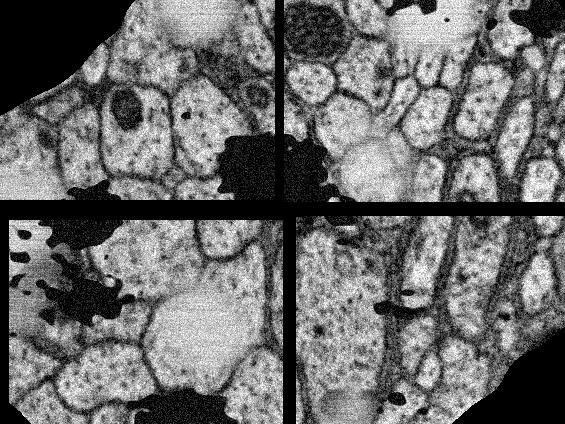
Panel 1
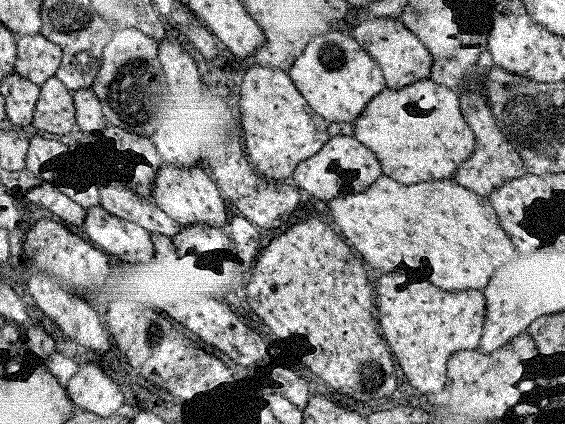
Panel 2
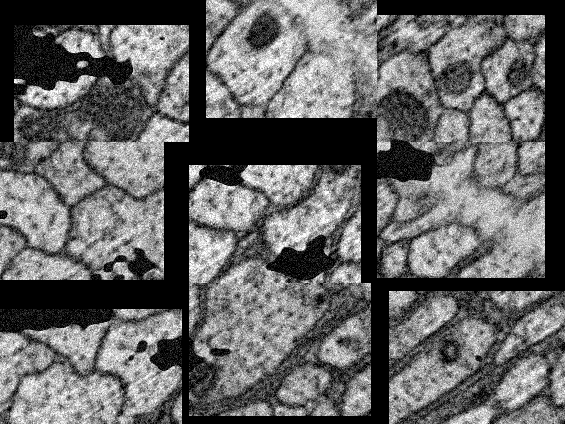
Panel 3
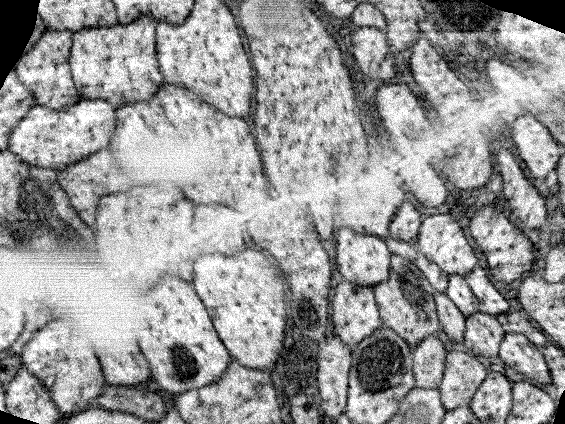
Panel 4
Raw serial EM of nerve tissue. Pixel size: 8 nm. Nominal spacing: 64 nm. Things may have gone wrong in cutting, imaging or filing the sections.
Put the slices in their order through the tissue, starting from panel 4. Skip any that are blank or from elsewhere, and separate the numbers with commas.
4, 3, 1, 2

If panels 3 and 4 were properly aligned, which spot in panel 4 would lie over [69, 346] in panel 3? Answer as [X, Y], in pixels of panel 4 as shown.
[128, 34]

